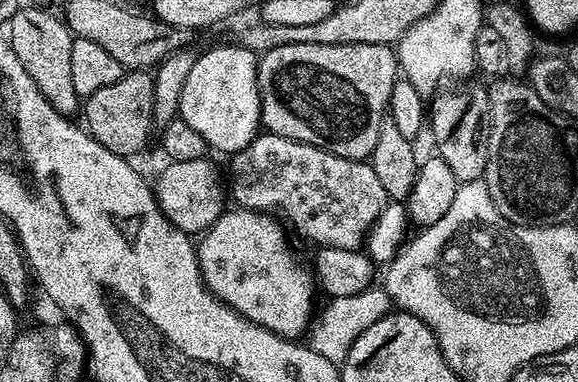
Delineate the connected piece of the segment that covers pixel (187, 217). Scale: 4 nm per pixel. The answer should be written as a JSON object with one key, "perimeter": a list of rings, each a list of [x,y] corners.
{"perimeter":[[[206,158],[187,162],[171,161],[166,170],[154,180],[156,201],[164,216],[175,228],[192,236],[207,231],[226,208],[225,191],[223,194],[220,178],[209,162]]]}

